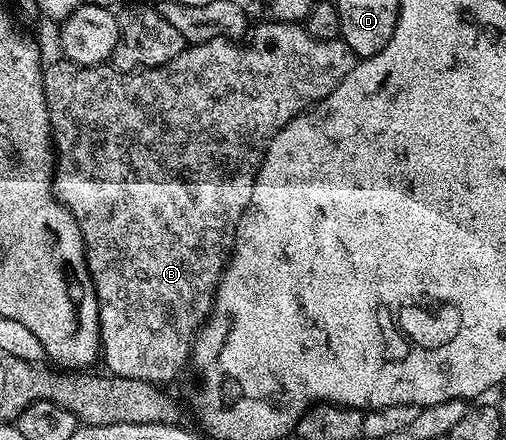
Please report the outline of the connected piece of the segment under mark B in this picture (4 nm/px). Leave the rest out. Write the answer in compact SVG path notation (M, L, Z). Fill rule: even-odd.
M265 19L253 28L241 43L236 39L219 37L201 45L188 45L174 59L153 69L142 69L123 73L111 64L75 65L67 59L59 59L44 70L44 98L50 115L52 143L54 146L54 176L52 191L74 215L84 240L84 254L92 282L98 295L100 308L100 357L109 374L126 379L142 379L168 383L189 364L192 356L192 342L200 332L200 326L208 320L212 311L212 298L216 295L216 285L228 264L232 239L238 219L243 215L252 198L252 188L256 182L256 172L260 169L260 159L268 142L286 123L298 114L312 108L334 87L342 83L344 76L356 66L358 60L352 48L343 41L319 41L314 39L299 24Z

